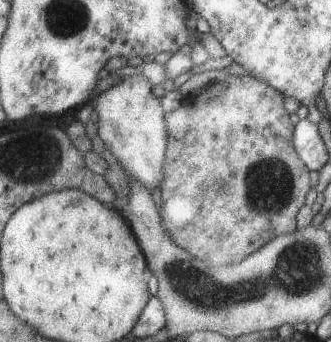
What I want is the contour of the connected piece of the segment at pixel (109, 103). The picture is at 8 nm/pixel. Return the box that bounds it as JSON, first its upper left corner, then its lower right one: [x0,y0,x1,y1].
[93,75,169,190]

